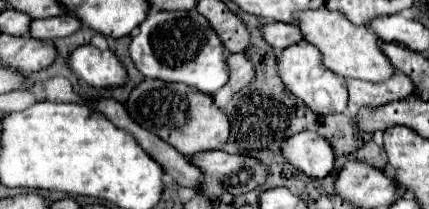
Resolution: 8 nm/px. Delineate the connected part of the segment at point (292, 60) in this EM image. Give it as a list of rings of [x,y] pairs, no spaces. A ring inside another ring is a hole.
[[[300,41],[296,45],[290,45],[288,49],[282,49],[276,57],[276,67],[278,67],[280,79],[284,81],[286,89],[292,95],[296,95],[298,99],[302,99],[314,113],[330,115],[330,113],[344,113],[346,111],[348,93],[346,93],[344,81],[342,81],[342,77],[338,77],[336,73],[330,73],[322,65],[320,51],[314,45]]]

